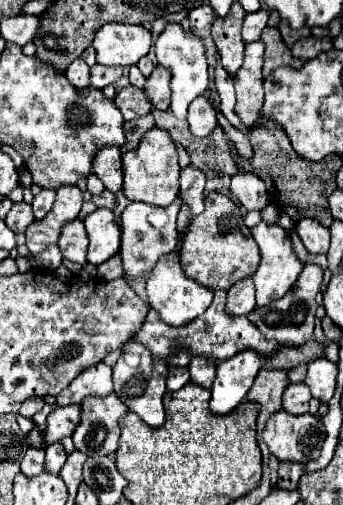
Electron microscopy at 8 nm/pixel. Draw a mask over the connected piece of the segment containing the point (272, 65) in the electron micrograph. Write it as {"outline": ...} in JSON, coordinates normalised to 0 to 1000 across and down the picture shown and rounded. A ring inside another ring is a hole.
{"outline":[[[778,53],[767,61],[761,81],[773,85],[773,129],[767,129],[767,152],[778,152],[796,137],[808,137],[813,129],[854,129],[854,133],[878,133],[883,121],[860,117],[843,101],[843,93],[819,81],[819,65],[802,53]]]}

